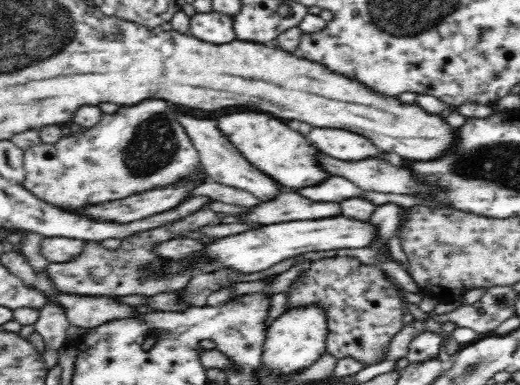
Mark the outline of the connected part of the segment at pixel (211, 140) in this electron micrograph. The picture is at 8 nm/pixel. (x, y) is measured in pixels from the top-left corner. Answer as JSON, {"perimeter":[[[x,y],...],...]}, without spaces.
{"perimeter":[[[177,114],[177,121],[199,152],[201,167],[209,180],[249,191],[253,196],[257,196],[261,202],[267,202],[273,200],[275,196],[279,196],[281,185],[273,182],[271,177],[261,173],[253,164],[249,164],[238,148],[227,137],[223,136],[223,132],[217,128],[215,120],[203,120],[203,118],[191,118],[185,114]]]}

